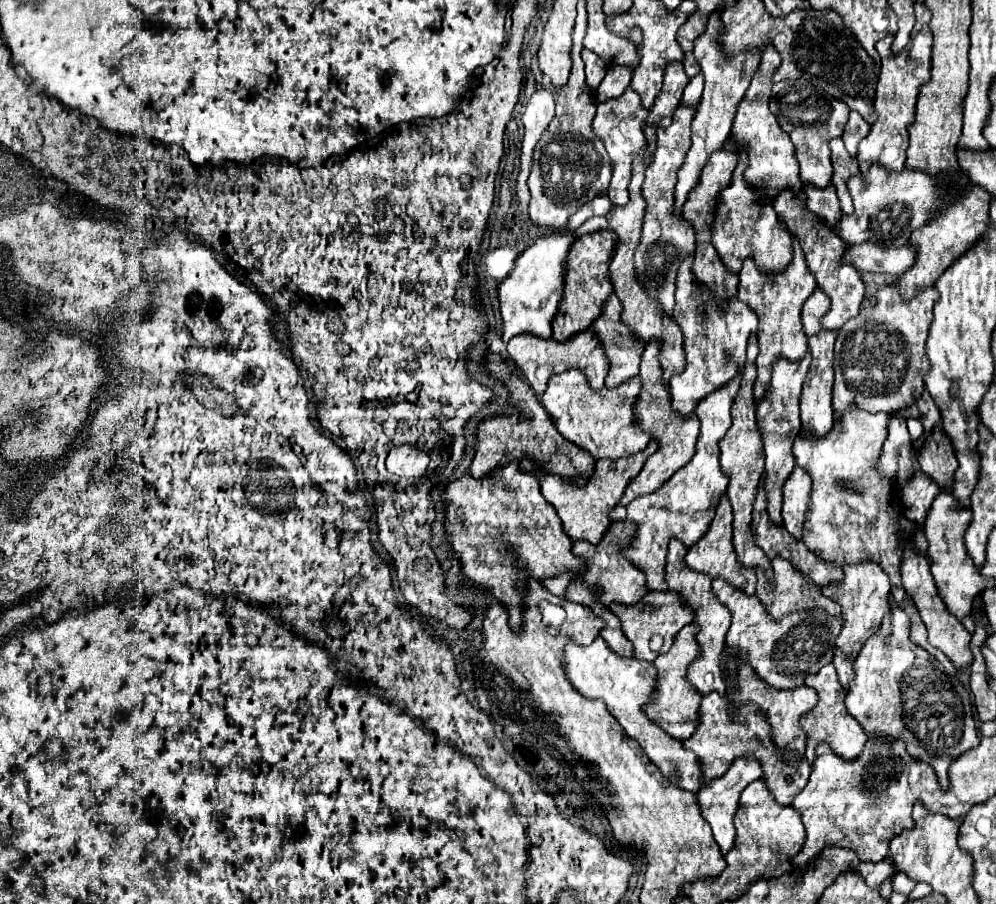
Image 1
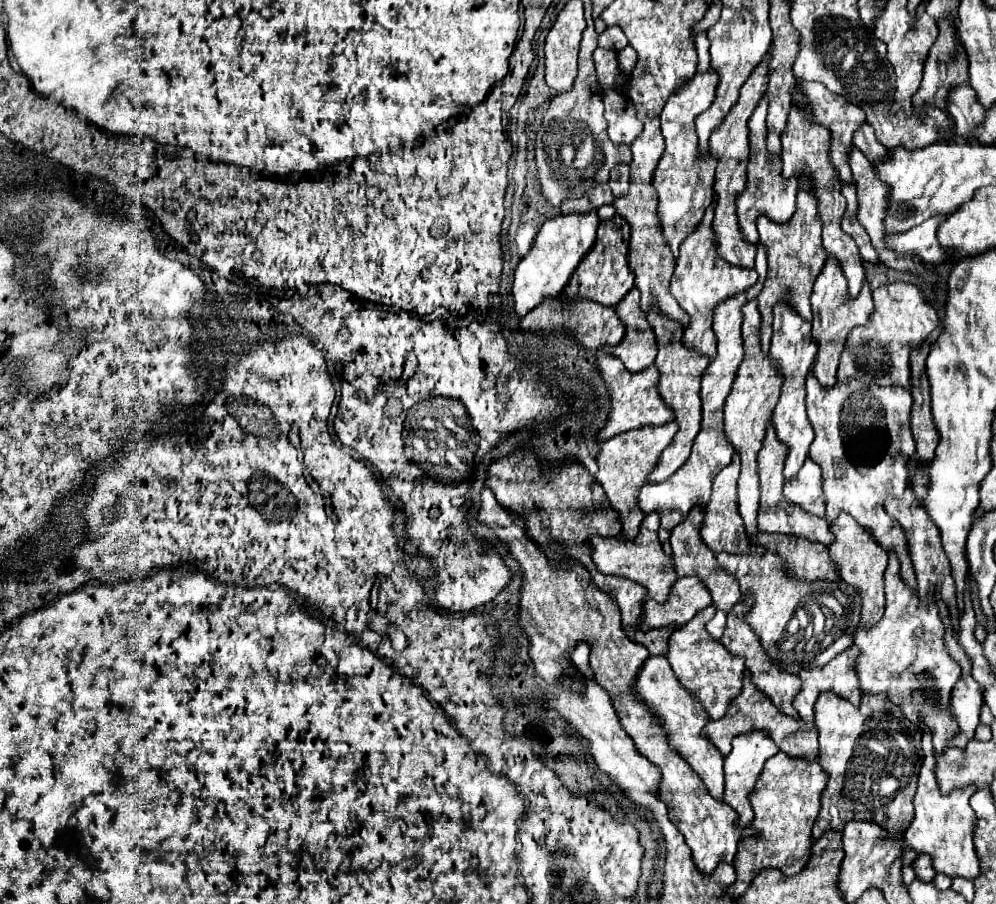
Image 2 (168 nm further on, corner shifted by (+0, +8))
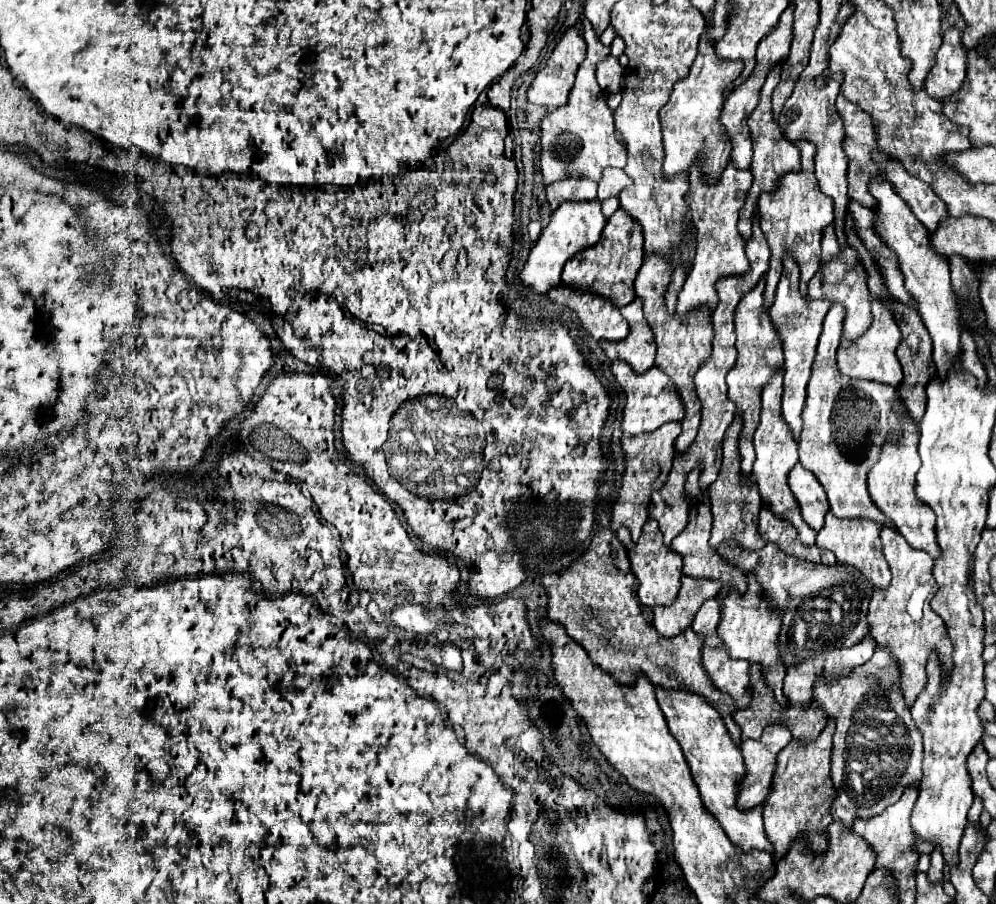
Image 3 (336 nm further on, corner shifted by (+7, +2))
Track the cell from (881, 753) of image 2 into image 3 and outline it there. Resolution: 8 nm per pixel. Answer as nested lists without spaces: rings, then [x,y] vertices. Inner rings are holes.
[[[877,648],[873,658],[851,670],[849,676],[825,680],[823,676],[815,682],[813,700],[821,704],[829,718],[837,722],[837,730],[833,736],[833,762],[831,762],[831,778],[837,788],[837,798],[833,806],[833,818],[841,820],[845,826],[853,826],[855,820],[867,820],[883,812],[889,804],[897,802],[903,790],[909,784],[921,780],[921,758],[923,758],[923,740],[921,732],[915,728],[913,718],[909,716],[909,708],[905,704],[903,692],[899,690],[901,668],[885,648]]]

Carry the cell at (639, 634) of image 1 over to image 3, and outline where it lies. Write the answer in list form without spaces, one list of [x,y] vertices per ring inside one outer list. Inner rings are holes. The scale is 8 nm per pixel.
[[[683,576],[683,586],[679,590],[679,596],[669,606],[655,606],[653,626],[661,636],[677,636],[685,628],[691,626],[693,616],[701,608],[701,604],[709,598],[715,598],[721,590],[721,584],[717,580],[697,580]]]

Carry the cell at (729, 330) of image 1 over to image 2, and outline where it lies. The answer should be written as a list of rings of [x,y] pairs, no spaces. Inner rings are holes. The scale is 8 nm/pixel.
[[[714,204],[706,210],[704,218],[700,220],[700,224],[696,226],[696,230],[692,234],[688,234],[684,238],[684,242],[680,244],[680,256],[676,262],[676,270],[670,282],[670,292],[676,298],[676,302],[680,304],[682,310],[688,312],[690,316],[690,326],[684,330],[684,338],[682,344],[696,352],[696,354],[704,354],[708,358],[716,356],[716,336],[712,332],[712,318],[714,318],[714,308],[724,302],[726,298],[732,298],[744,290],[748,290],[750,286],[756,284],[756,270],[744,270],[738,266],[732,266],[724,260],[720,260],[714,252],[714,234],[712,234],[712,216],[714,216]]]

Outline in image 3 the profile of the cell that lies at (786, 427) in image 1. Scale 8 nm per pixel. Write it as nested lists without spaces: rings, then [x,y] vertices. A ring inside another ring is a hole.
[[[793,256],[785,258],[783,274],[775,292],[775,302],[771,306],[771,320],[783,340],[785,350],[785,386],[783,386],[783,418],[789,424],[795,440],[799,440],[801,434],[801,410],[805,404],[805,388],[811,376],[811,364],[817,348],[817,340],[821,334],[823,318],[829,310],[829,300],[809,300],[799,294],[799,272],[797,264],[793,264]]]

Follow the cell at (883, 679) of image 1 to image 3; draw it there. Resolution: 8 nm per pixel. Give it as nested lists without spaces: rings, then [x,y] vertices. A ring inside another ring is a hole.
[[[891,526],[881,528],[881,542],[883,542],[883,554],[889,562],[889,568],[893,572],[893,580],[889,588],[879,590],[875,588],[875,594],[869,604],[869,622],[871,622],[871,636],[877,640],[877,646],[889,646],[891,652],[901,660],[903,670],[903,682],[901,692],[905,700],[915,700],[925,684],[927,684],[927,672],[925,664],[933,650],[937,650],[943,656],[943,662],[951,662],[951,644],[945,636],[945,624],[943,620],[931,612],[930,601],[938,590],[938,585],[933,577],[933,558],[927,556],[927,552],[911,548],[905,538]]]

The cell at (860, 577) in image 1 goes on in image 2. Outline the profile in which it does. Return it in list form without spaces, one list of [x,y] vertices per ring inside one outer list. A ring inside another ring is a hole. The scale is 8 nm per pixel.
[[[840,514],[838,520],[830,526],[836,540],[830,546],[830,558],[838,564],[838,576],[852,584],[860,598],[862,598],[862,616],[860,626],[874,626],[882,614],[884,614],[884,570],[888,566],[888,552],[870,536],[868,530],[864,530],[852,516]]]

